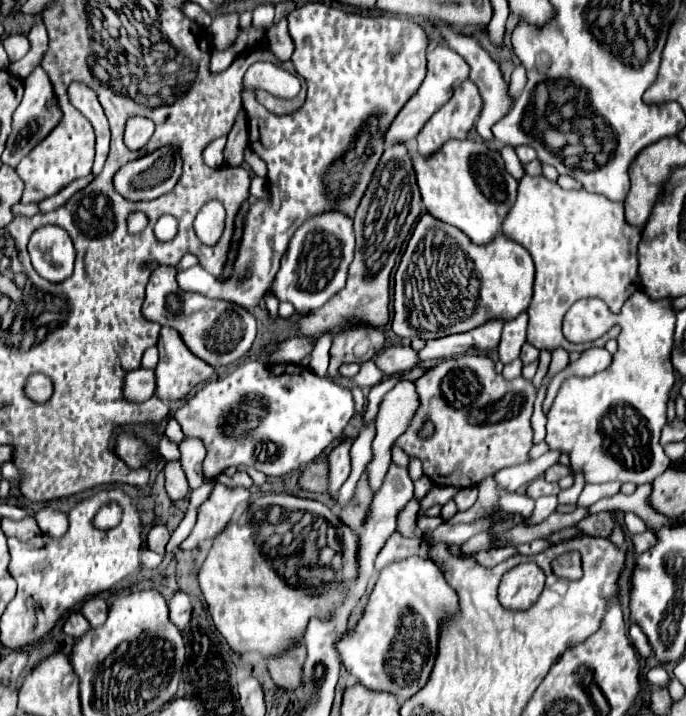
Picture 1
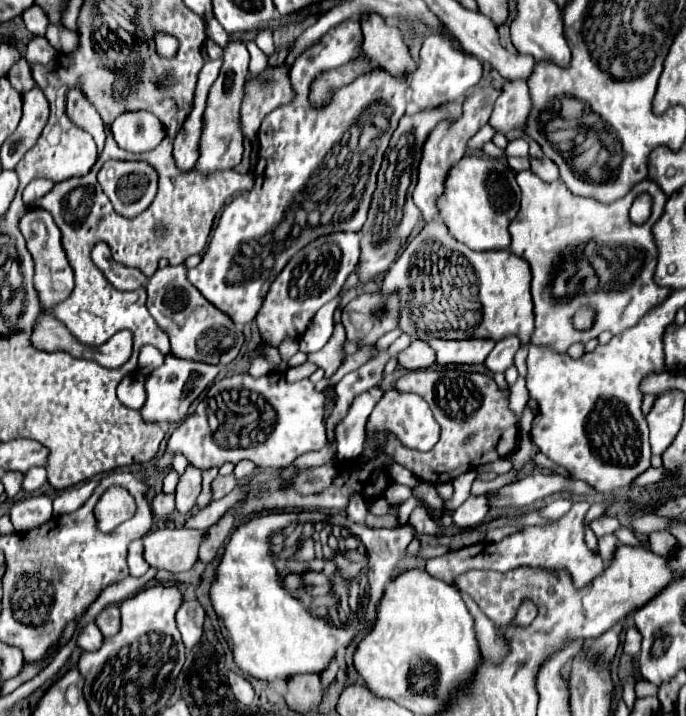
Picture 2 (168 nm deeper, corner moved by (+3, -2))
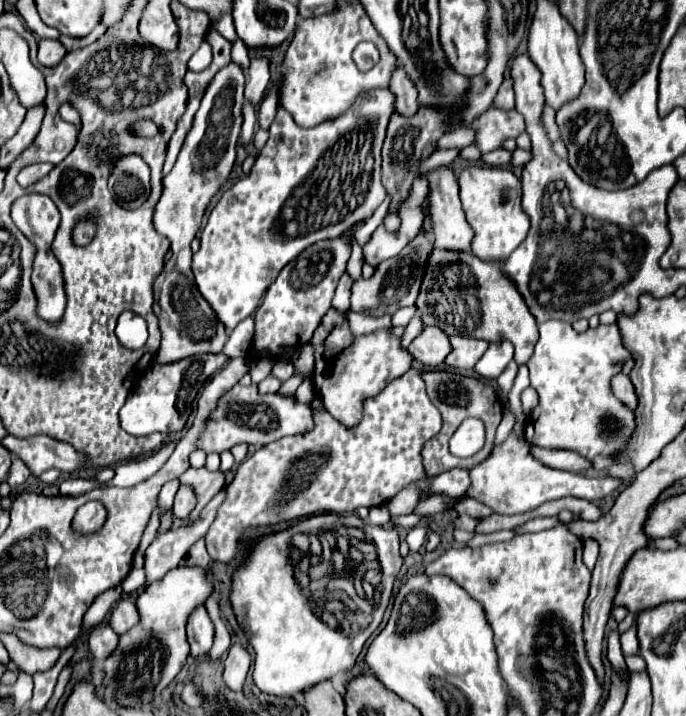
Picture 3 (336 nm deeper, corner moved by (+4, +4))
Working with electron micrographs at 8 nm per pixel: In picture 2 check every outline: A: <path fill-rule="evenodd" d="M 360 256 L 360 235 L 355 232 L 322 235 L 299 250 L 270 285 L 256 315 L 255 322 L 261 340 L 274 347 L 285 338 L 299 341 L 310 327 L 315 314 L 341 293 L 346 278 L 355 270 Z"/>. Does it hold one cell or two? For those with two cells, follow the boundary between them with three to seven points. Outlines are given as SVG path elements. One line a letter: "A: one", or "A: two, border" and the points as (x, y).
A: one

